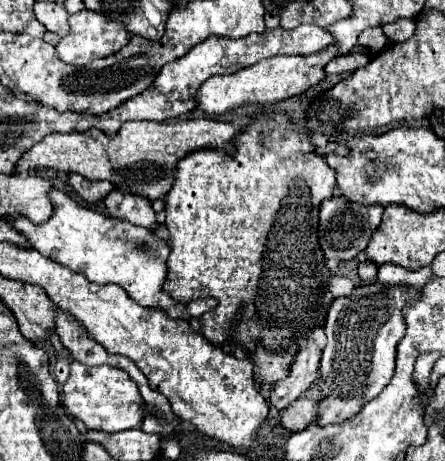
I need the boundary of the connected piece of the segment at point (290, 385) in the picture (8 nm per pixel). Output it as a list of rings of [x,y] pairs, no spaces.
[[[308,338],[296,356],[296,362],[292,364],[290,376],[276,382],[274,390],[270,392],[270,404],[274,408],[282,410],[290,406],[302,392],[306,392],[312,386],[312,382],[318,378],[320,356],[320,348],[312,338]]]

